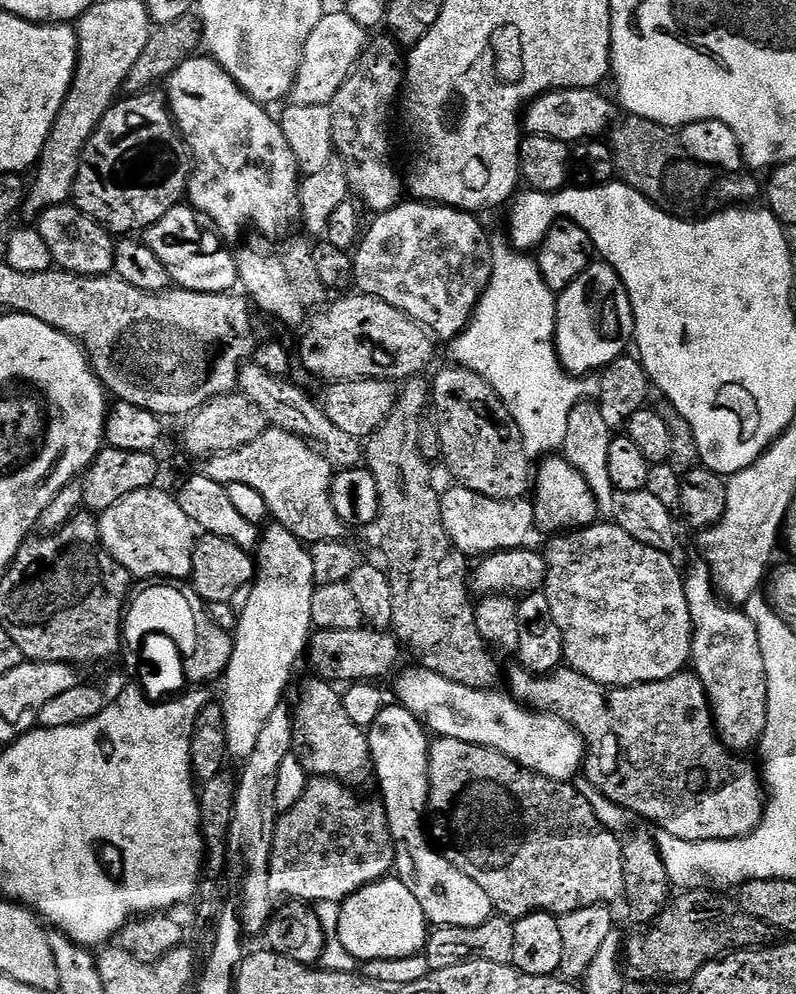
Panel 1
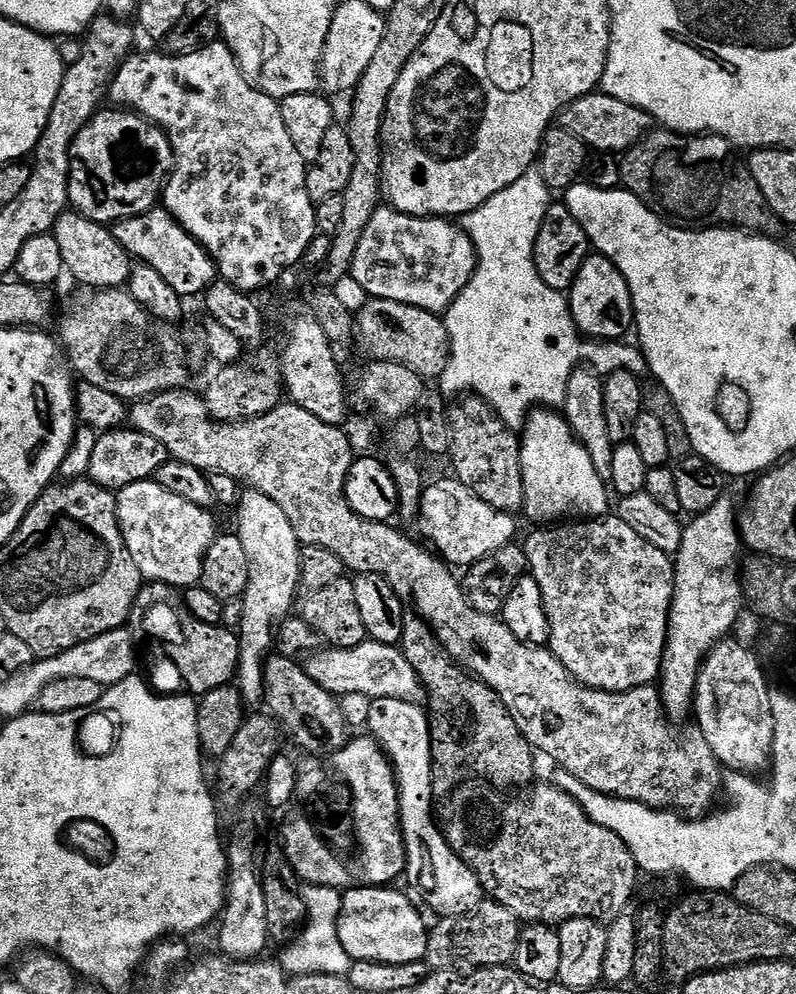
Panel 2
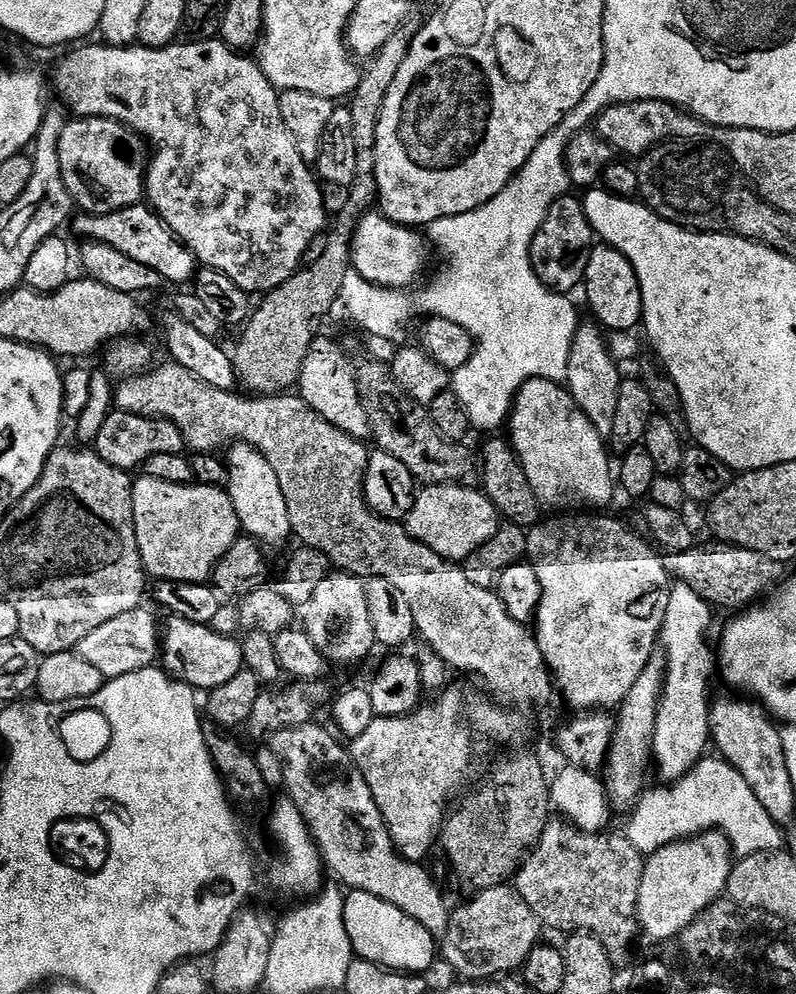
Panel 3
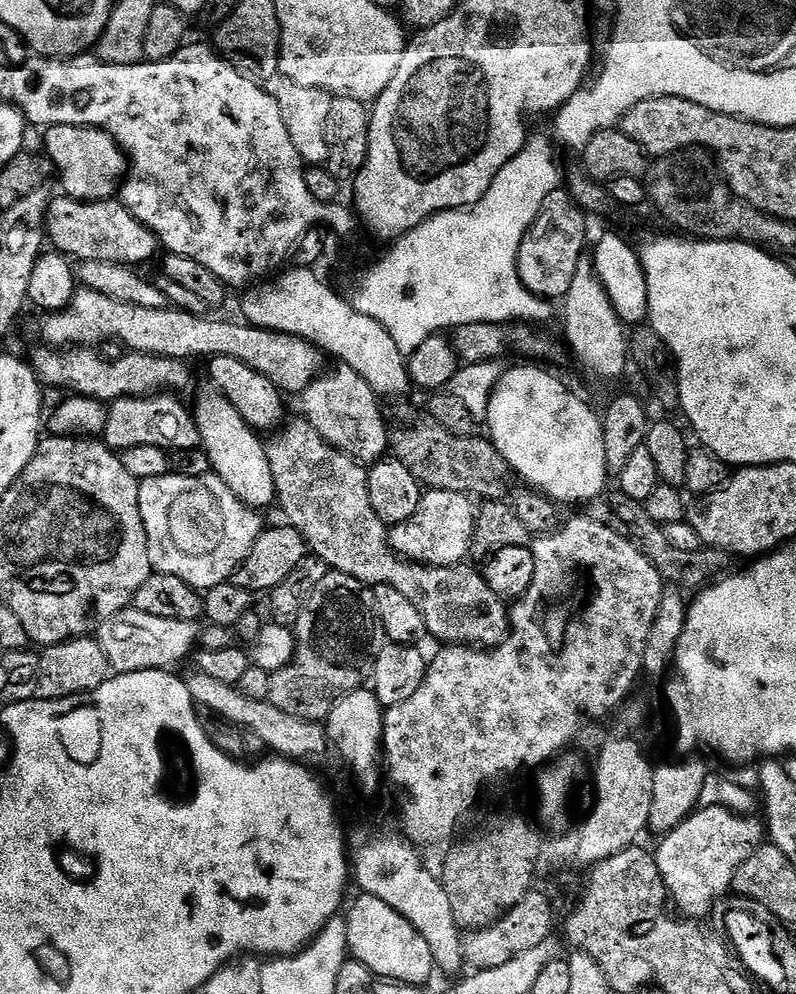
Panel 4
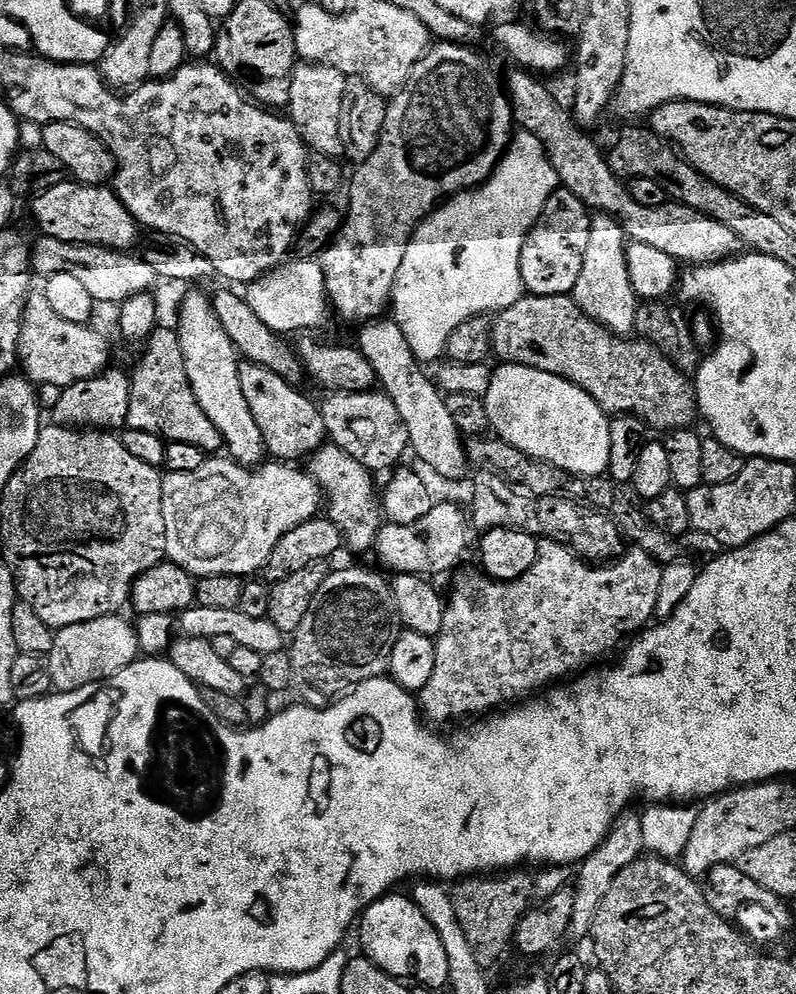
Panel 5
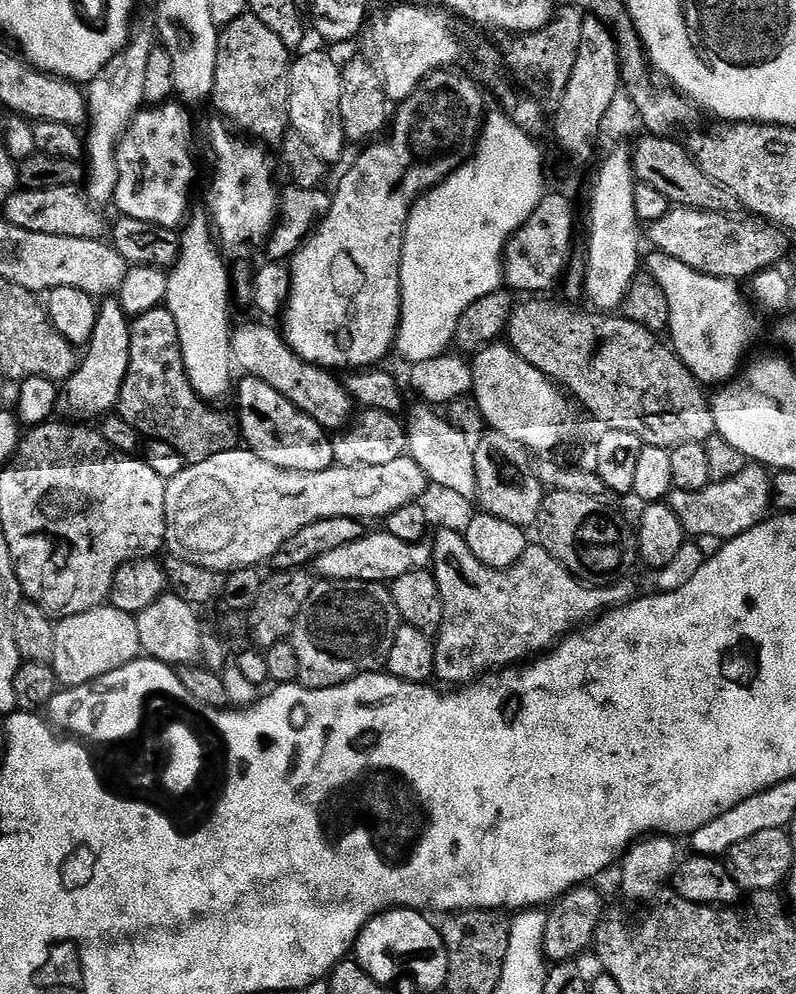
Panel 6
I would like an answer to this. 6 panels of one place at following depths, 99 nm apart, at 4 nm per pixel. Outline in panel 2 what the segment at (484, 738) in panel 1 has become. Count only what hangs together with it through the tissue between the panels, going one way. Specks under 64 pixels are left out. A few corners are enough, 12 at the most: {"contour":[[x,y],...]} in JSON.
{"contour":[[366,638],[315,651],[310,678],[339,698],[423,705],[427,691],[397,645]]}

